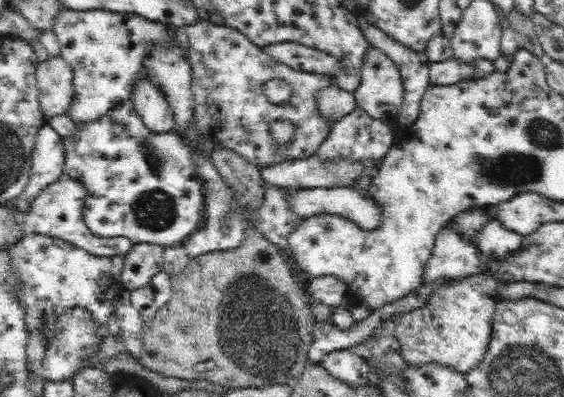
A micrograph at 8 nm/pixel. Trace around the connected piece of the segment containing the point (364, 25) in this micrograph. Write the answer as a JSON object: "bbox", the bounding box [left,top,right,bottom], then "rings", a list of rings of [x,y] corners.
{"bbox":[358,16,431,125],"rings":[[[363,16],[358,18],[358,25],[360,25],[362,36],[368,41],[368,44],[378,47],[382,52],[386,53],[388,58],[394,61],[394,64],[398,67],[400,77],[402,77],[402,85],[404,85],[404,103],[400,106],[400,112],[398,112],[398,116],[395,116],[394,123],[411,125],[417,119],[424,92],[431,85],[429,81],[431,60],[425,52],[414,52],[411,48],[406,48],[406,45],[400,44],[391,36],[388,36],[381,28],[368,24]]]}

